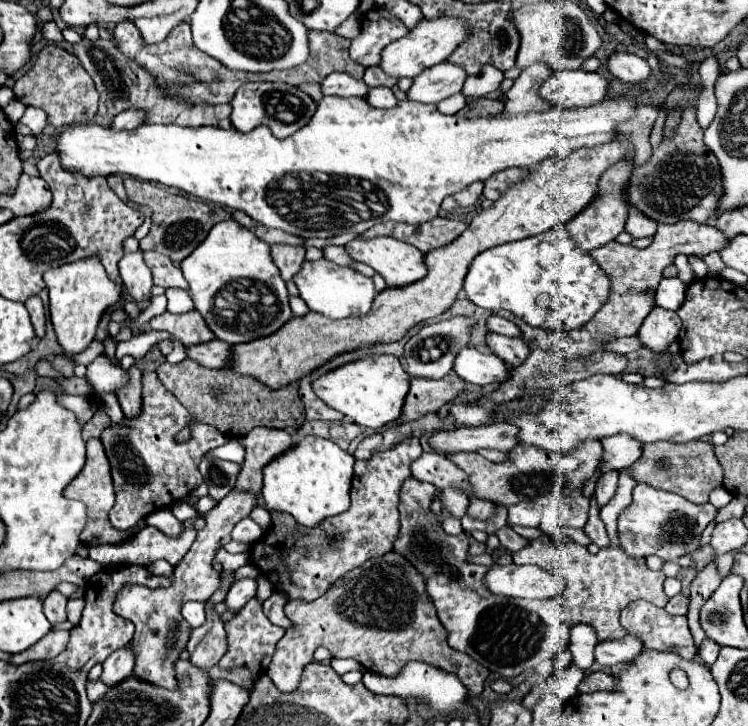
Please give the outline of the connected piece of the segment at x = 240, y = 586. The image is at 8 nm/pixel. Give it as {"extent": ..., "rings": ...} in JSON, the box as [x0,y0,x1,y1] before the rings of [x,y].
{"extent":[225,578,257,610],"rings":[[[241,578],[241,580],[235,580],[235,584],[231,586],[227,598],[225,598],[225,604],[229,610],[241,610],[249,598],[253,598],[257,592],[257,580],[253,578]]]}

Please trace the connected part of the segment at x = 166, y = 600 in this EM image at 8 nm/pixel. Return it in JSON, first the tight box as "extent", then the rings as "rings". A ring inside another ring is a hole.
{"extent":[113,490,257,690],"rings":[[[231,490],[211,512],[205,514],[207,524],[203,530],[197,532],[197,540],[193,542],[191,550],[175,568],[171,578],[173,584],[169,588],[145,588],[139,584],[135,586],[131,584],[131,586],[123,586],[117,592],[117,598],[113,602],[113,612],[135,624],[135,636],[133,642],[129,642],[129,648],[135,656],[133,676],[167,690],[177,690],[175,662],[179,660],[179,654],[187,648],[187,640],[191,634],[191,626],[181,616],[181,606],[189,600],[207,600],[213,594],[213,590],[217,590],[219,572],[213,568],[213,558],[221,550],[221,538],[231,534],[233,526],[241,518],[251,514],[255,506],[257,506],[257,494],[245,490]]]}

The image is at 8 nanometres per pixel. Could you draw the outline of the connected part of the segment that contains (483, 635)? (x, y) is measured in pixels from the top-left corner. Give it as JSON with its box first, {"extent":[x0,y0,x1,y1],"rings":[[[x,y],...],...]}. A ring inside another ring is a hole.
{"extent":[393,470,669,678],"rings":[[[621,470],[615,496],[609,500],[607,506],[601,508],[601,520],[607,526],[611,548],[599,550],[599,554],[591,554],[586,547],[571,540],[545,534],[533,540],[521,552],[513,554],[515,564],[537,564],[543,570],[564,578],[565,592],[551,600],[521,600],[489,592],[483,584],[489,568],[469,564],[465,560],[469,548],[467,534],[449,536],[443,532],[435,516],[431,514],[431,508],[425,508],[427,504],[431,506],[437,488],[415,478],[407,478],[401,486],[401,532],[393,550],[403,554],[427,580],[427,592],[437,608],[441,622],[447,626],[449,646],[453,650],[465,652],[491,672],[503,678],[513,678],[535,668],[547,658],[557,658],[557,654],[569,644],[569,630],[575,624],[589,624],[591,628],[595,628],[599,642],[615,640],[627,634],[625,628],[619,624],[619,614],[629,602],[643,598],[659,608],[669,602],[667,594],[663,592],[665,574],[661,570],[649,570],[645,558],[629,558],[617,546],[617,514],[631,504],[631,494],[635,486],[637,482],[631,478],[629,470]],[[459,582],[467,582],[473,590],[461,590]]]}

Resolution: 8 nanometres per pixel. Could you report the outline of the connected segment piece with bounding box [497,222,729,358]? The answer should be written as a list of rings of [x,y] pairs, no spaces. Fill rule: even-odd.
[[[677,222],[677,224],[659,226],[657,234],[653,238],[653,244],[645,250],[639,250],[633,246],[623,246],[619,242],[609,242],[609,244],[593,250],[591,252],[593,260],[601,266],[601,270],[607,272],[607,276],[611,280],[611,292],[609,292],[607,302],[599,308],[599,312],[579,330],[547,332],[547,330],[533,328],[533,326],[521,322],[521,318],[513,318],[513,314],[509,314],[509,312],[497,312],[497,314],[515,322],[521,328],[523,340],[529,344],[531,350],[543,348],[543,350],[551,350],[559,356],[565,356],[565,358],[585,358],[585,356],[593,354],[595,350],[601,350],[601,346],[605,342],[609,342],[611,338],[637,334],[645,316],[653,310],[653,294],[661,282],[661,272],[665,266],[673,264],[677,254],[693,252],[697,256],[707,256],[711,252],[721,252],[727,244],[729,244],[729,240],[723,234],[717,234],[715,226],[697,224],[697,222]]]

